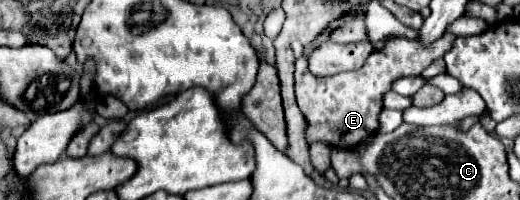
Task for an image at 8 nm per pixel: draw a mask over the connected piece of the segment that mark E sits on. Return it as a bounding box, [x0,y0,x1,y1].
[295,33,457,149]

